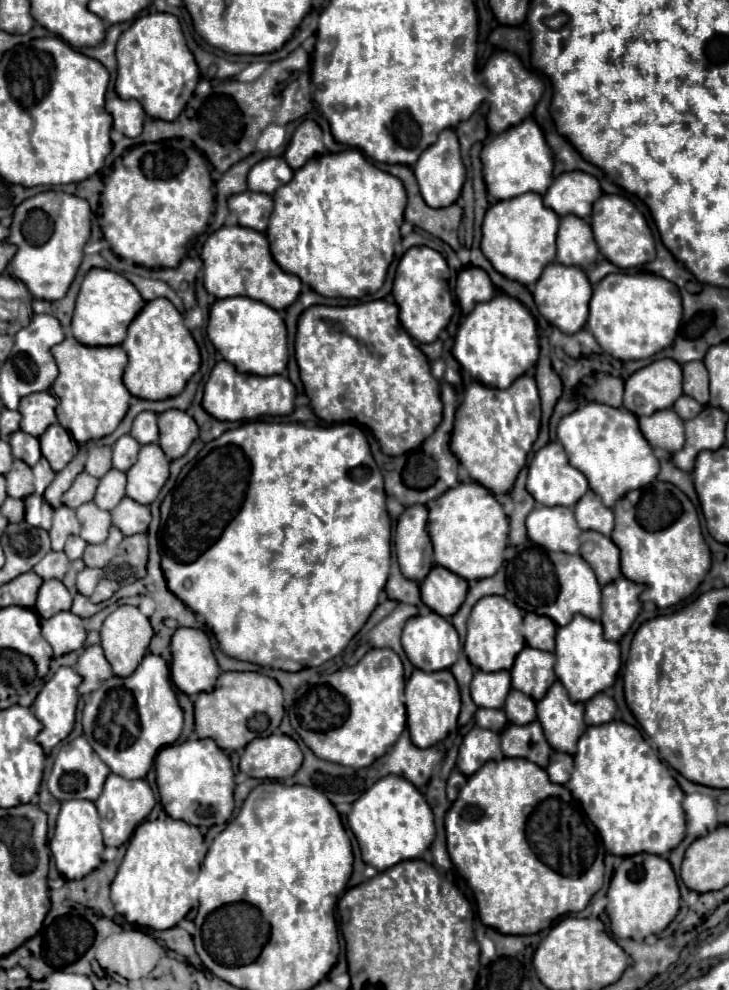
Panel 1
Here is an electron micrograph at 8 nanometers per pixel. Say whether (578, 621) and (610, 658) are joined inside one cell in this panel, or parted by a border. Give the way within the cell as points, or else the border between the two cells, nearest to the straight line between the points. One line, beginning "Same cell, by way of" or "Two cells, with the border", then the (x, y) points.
Same cell, by way of (585, 643), (608, 655)

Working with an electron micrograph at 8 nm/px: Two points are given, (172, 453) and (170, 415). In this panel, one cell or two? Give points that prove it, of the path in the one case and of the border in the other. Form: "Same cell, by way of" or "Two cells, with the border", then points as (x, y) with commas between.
Same cell, by way of (175, 451), (178, 427)

